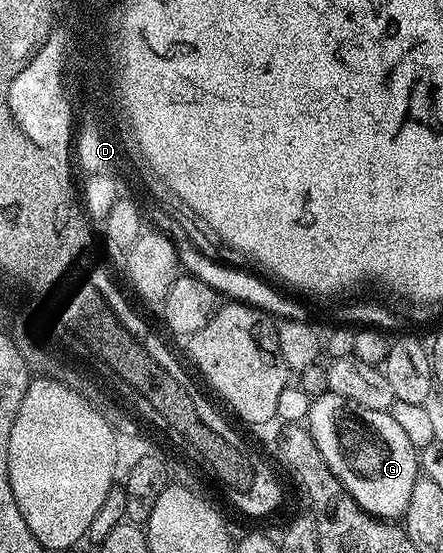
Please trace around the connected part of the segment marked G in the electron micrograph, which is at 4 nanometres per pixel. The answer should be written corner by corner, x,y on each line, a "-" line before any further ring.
327,392
311,401
308,423
311,434
317,438
320,455
360,508
378,519
398,520
405,515
412,488
420,476
420,454
389,412
364,408
364,404
356,404
356,400

